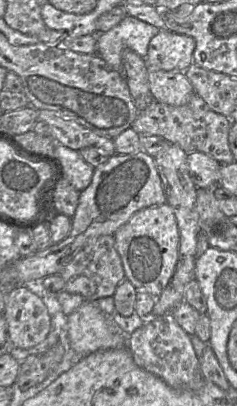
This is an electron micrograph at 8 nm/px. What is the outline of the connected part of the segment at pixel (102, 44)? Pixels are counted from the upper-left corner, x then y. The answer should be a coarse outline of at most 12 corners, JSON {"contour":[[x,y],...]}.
{"contour":[[126,16],[97,34],[97,54],[122,72],[122,51],[146,59],[159,32],[149,23]]}

